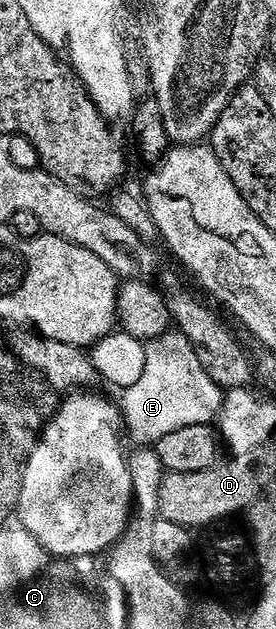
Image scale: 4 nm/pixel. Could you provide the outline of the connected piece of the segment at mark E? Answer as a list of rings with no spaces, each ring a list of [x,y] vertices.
[[[166,334],[154,339],[154,342],[148,347],[145,370],[143,370],[141,379],[133,386],[124,389],[121,409],[127,436],[128,439],[130,436],[130,443],[133,446],[158,445],[166,434],[173,433],[180,425],[200,421],[204,417],[201,415],[205,412],[216,413],[224,404],[224,389],[219,388],[199,361],[181,360],[175,356],[175,344],[170,338],[171,336]]]

